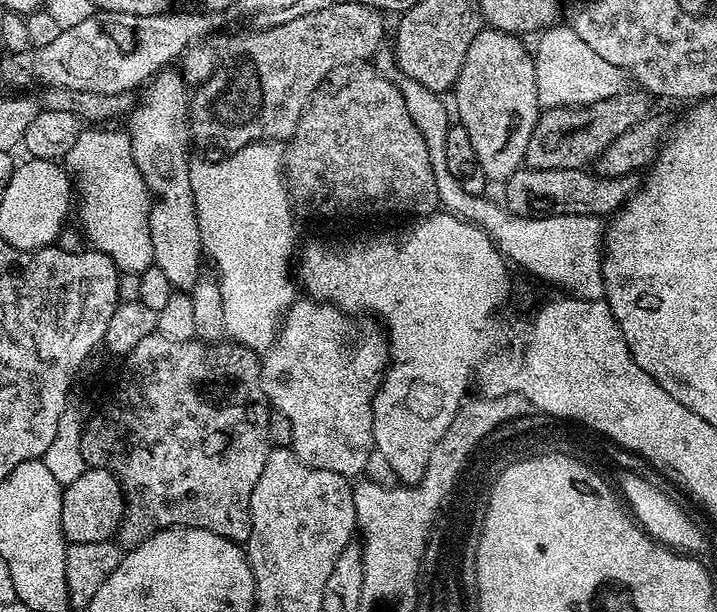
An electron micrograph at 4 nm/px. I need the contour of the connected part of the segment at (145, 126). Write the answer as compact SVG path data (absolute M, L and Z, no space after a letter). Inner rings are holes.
M169 66L156 73L140 94L138 103L127 117L126 131L134 162L148 191L153 195L148 219L152 259L154 267L162 270L166 278L170 278L173 289L188 290L202 275L200 231L194 190L190 186L190 155L188 156L190 88L184 83L184 73Z

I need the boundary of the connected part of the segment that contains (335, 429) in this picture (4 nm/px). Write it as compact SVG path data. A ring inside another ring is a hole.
M311 298L297 299L284 313L276 341L263 353L260 365L262 390L269 405L286 414L290 430L294 430L291 449L296 457L311 468L330 470L349 478L359 477L368 459L374 456L372 399L380 389L380 381L384 379L384 370L388 366L385 337L370 325L359 324L356 320L359 319L341 312L335 304Z

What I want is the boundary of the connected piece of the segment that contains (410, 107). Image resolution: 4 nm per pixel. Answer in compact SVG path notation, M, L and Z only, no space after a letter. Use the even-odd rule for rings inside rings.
M401 75L398 80L398 87L402 98L406 102L406 110L418 126L422 138L426 142L426 150L430 150L430 162L434 170L434 182L438 186L439 207L445 212L450 212L454 216L461 216L463 220L469 220L470 223L478 225L483 232L492 240L496 236L496 224L516 224L516 213L505 206L503 203L488 200L487 195L475 196L466 194L462 186L458 186L458 181L450 175L450 170L446 170L446 134L450 127L450 108L443 104L441 97L437 93L426 90L418 82L414 82L409 76ZM490 216L496 216L496 224L488 224Z

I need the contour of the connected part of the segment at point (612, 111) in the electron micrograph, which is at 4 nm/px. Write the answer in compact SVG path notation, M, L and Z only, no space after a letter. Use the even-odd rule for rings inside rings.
M625 90L614 98L583 106L543 109L534 126L534 134L530 134L524 164L538 170L587 169L600 157L602 150L606 150L606 146L614 142L614 138L626 134L626 130L630 130L649 115L649 93L635 91Z

